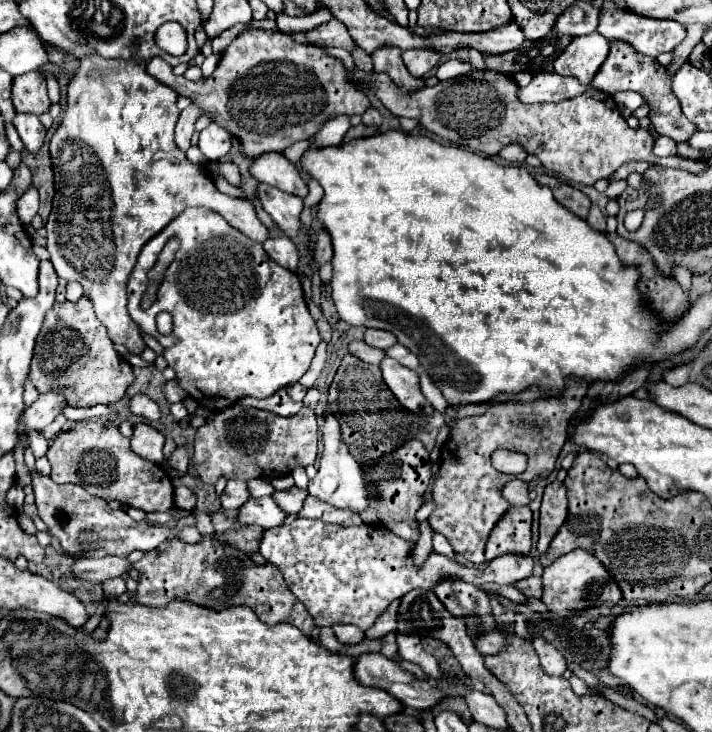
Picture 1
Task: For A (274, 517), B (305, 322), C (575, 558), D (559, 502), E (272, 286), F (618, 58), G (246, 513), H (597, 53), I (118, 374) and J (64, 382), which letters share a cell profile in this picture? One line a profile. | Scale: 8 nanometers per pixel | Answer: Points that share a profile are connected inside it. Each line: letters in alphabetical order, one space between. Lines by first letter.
A G
B E
C
D
F
H
I J

